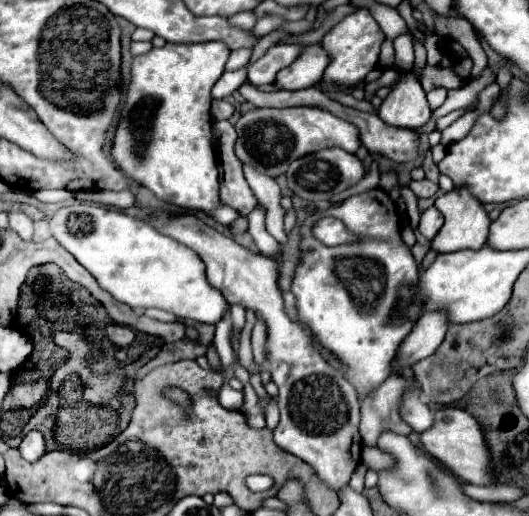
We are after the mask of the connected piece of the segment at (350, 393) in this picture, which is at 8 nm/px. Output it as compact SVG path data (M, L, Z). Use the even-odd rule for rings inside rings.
M156 214L150 222L156 230L192 248L200 256L206 266L208 284L220 290L230 306L240 304L244 310L250 310L256 318L264 320L268 328L268 370L272 374L272 382L280 390L280 422L272 430L274 442L282 450L288 450L290 454L296 454L300 460L308 462L330 490L340 492L360 464L360 402L354 386L326 362L306 330L288 318L284 298L278 288L278 264L272 258L252 252L236 244L232 238L222 236L194 216L170 218L166 214ZM258 280L260 284L256 284Z

